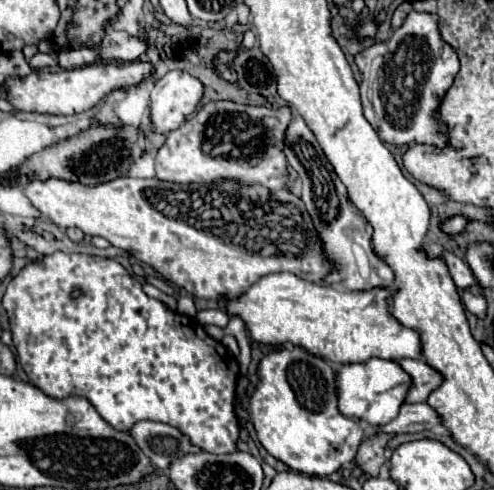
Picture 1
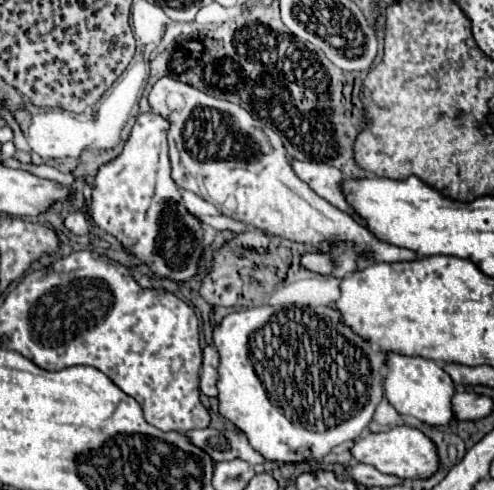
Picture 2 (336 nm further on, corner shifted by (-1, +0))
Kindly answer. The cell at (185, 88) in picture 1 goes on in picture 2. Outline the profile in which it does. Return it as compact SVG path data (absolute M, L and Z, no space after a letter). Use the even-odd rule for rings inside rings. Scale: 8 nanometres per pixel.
M156 113L138 115L122 153L102 165L92 187L92 219L114 235L126 253L144 261L156 277L184 283L198 275L204 253L202 223L184 207L178 185L172 179L168 159L168 121Z

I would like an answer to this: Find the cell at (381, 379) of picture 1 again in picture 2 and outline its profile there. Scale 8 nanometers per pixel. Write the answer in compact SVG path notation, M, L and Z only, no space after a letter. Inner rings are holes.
M388 353L388 375L384 377L384 391L388 401L396 407L400 415L416 417L422 423L440 427L454 421L452 411L452 397L456 393L456 385L452 377L438 367L438 363L424 359L424 357L408 357L408 355L394 355Z

